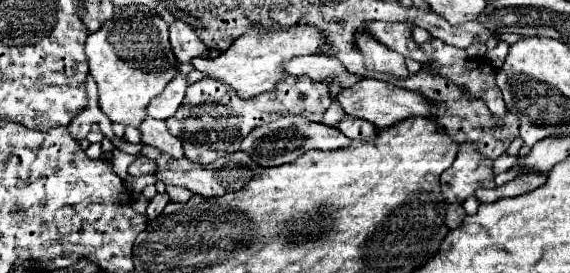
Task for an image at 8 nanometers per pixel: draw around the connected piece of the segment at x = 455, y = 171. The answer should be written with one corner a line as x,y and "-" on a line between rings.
462,143
454,163
440,175
442,193
448,204
464,203
480,187
486,189
496,187
492,161
478,157
472,149
474,149
472,143

